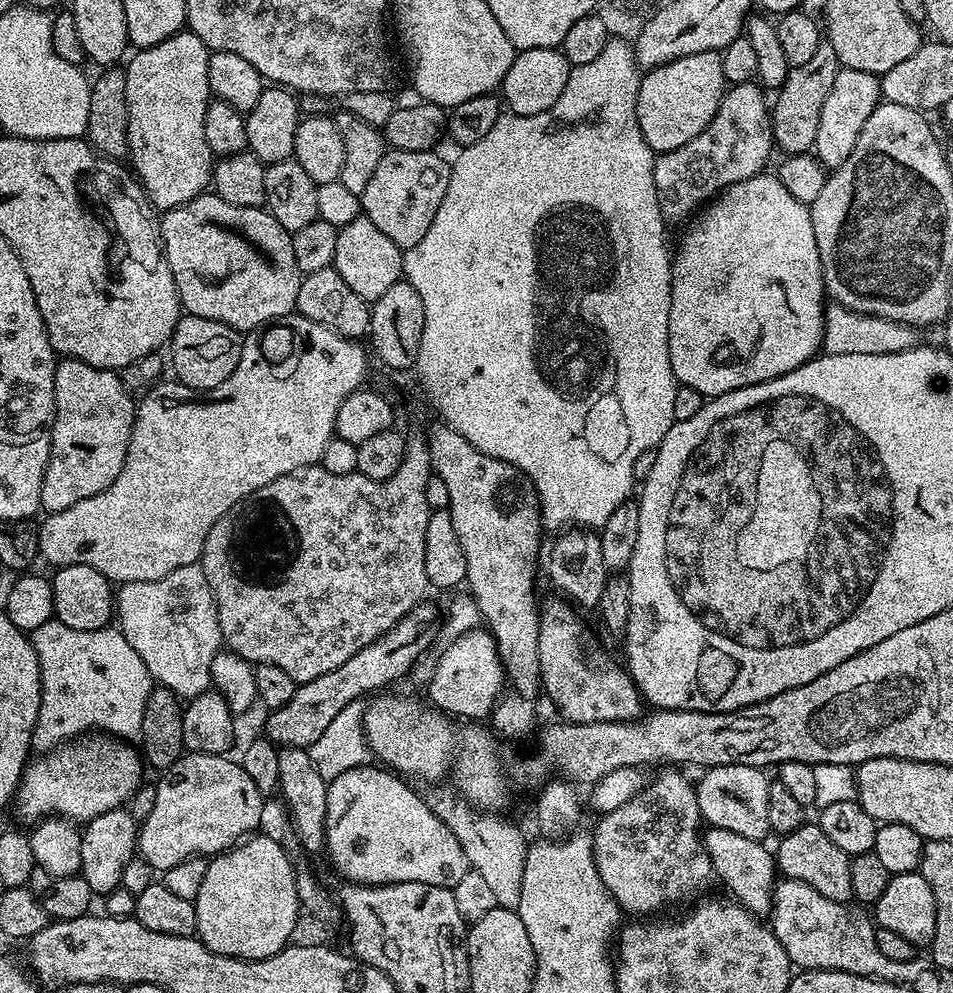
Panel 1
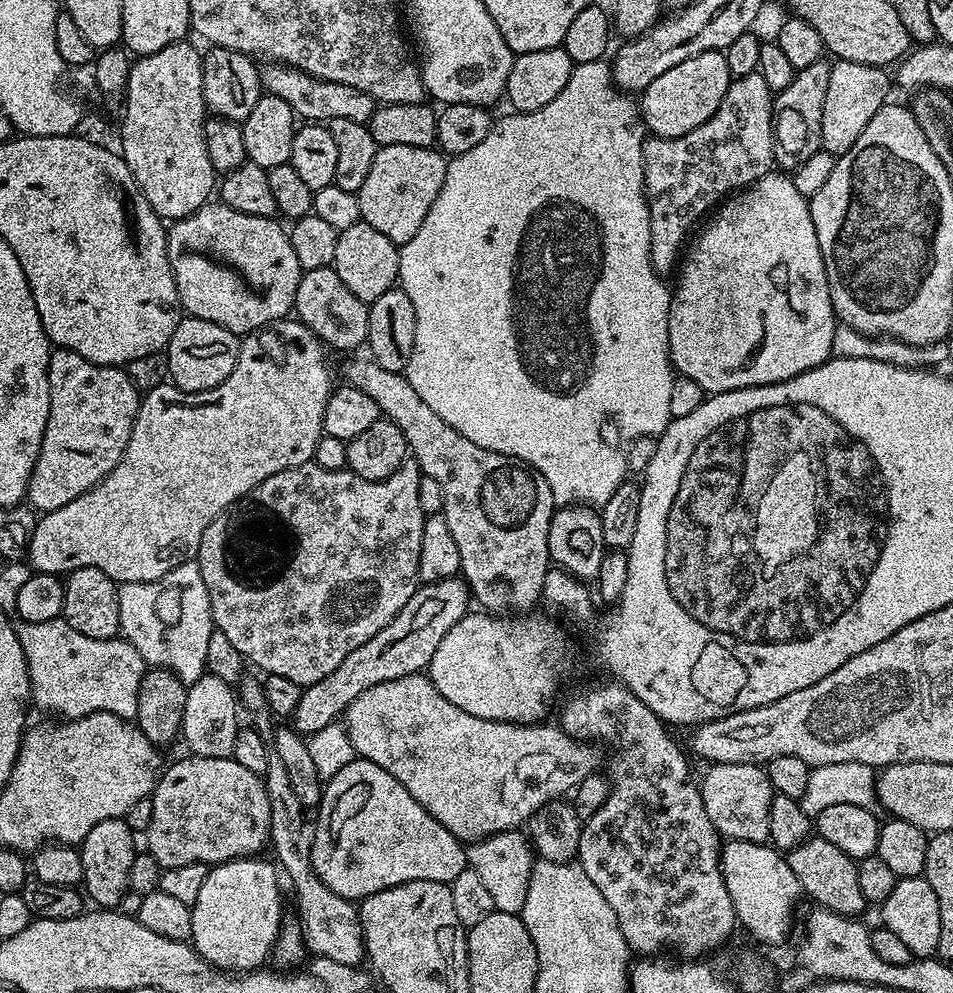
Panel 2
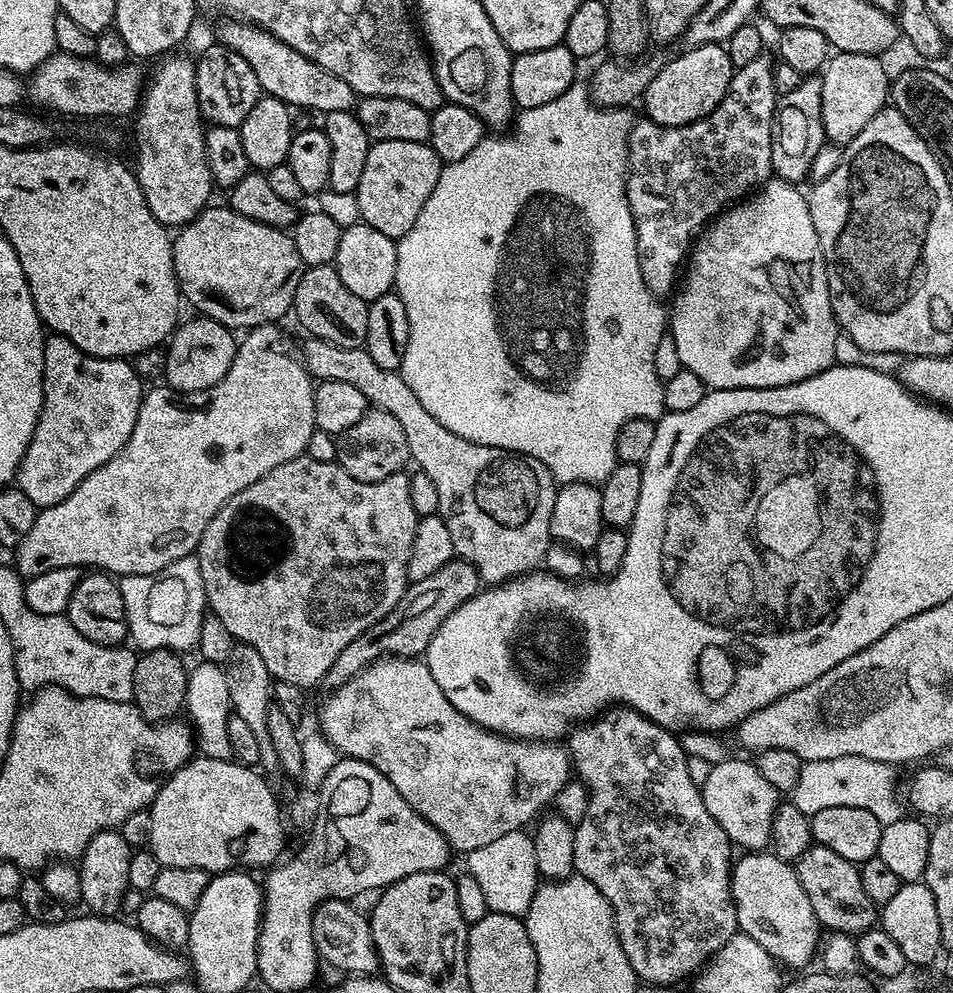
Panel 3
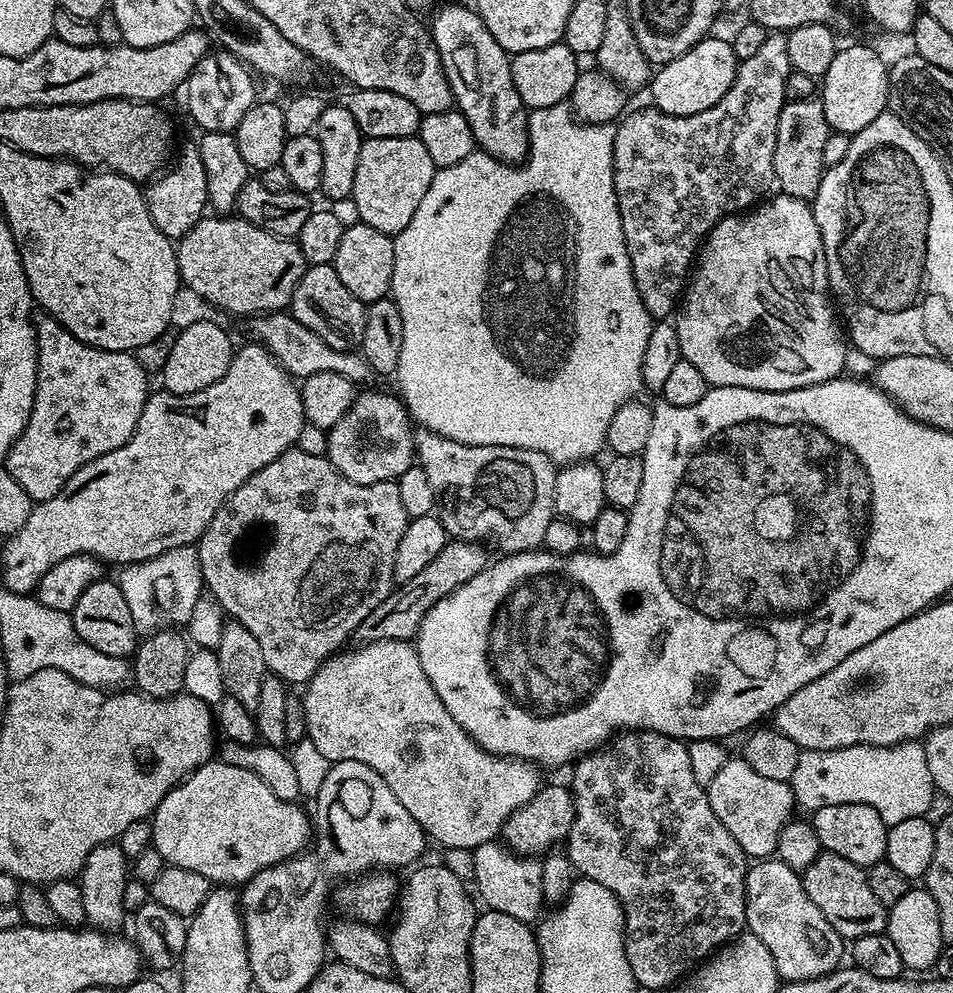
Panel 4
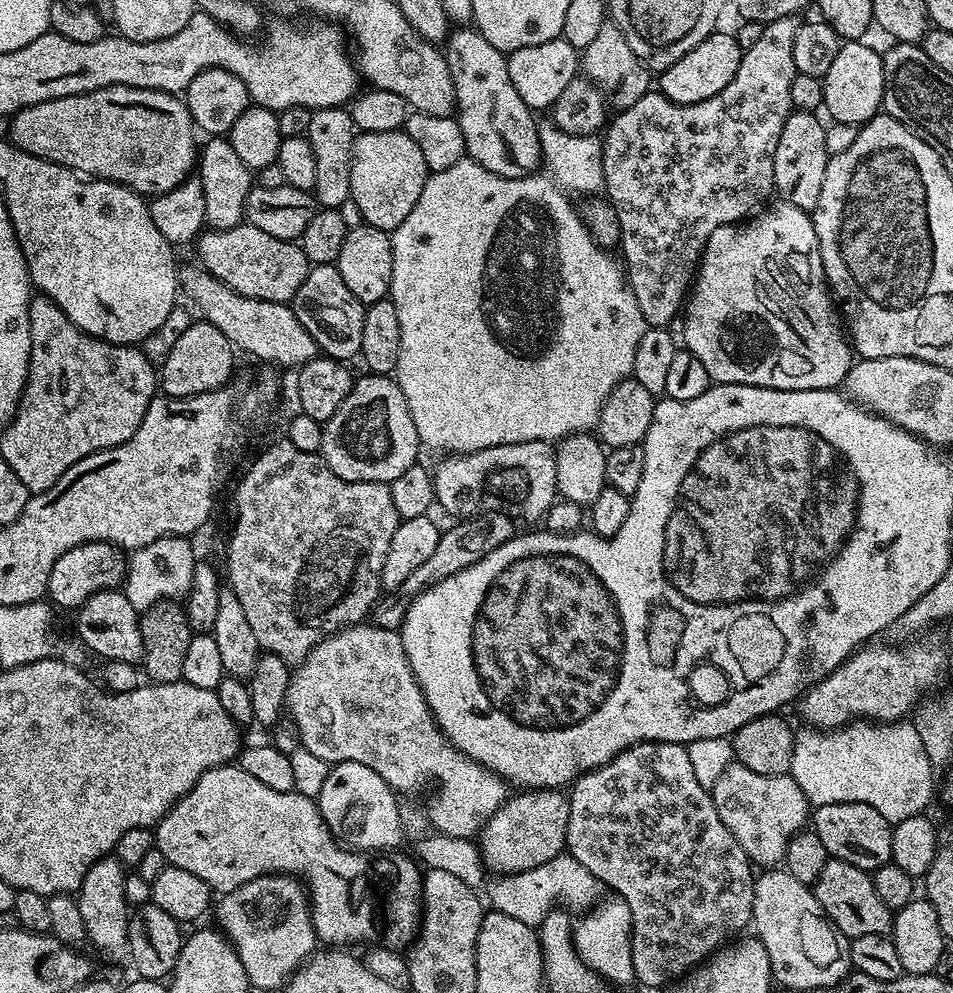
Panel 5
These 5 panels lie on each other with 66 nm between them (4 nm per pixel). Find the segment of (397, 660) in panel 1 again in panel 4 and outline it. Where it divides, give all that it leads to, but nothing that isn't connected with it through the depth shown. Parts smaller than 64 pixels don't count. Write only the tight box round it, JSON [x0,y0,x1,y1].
[358,539,490,644]

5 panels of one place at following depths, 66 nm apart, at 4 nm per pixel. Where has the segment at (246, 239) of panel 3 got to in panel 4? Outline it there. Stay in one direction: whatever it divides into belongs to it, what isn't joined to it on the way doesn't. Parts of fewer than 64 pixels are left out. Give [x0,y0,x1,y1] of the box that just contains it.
[175,214,305,315]

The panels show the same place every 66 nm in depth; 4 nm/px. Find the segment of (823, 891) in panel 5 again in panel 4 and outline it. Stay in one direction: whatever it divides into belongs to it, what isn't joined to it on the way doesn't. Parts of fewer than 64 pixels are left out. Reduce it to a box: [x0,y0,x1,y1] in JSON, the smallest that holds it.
[802,850,888,941]

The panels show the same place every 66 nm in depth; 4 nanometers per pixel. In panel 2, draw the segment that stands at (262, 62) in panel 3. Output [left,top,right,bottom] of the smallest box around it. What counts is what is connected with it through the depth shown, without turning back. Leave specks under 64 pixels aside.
[262,66,377,124]

